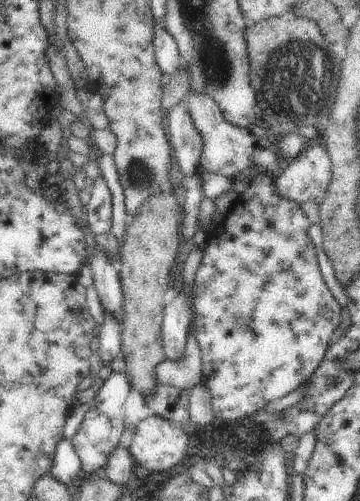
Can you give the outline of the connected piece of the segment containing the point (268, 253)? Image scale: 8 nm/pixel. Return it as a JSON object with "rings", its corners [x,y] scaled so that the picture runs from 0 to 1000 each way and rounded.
{"rings":[[[744,347],[717,349],[703,357],[697,371],[669,389],[664,389],[656,405],[656,417],[644,421],[644,429],[603,467],[581,471],[578,489],[569,497],[564,523],[547,541],[547,555],[539,571],[539,611],[542,611],[542,653],[536,665],[544,667],[556,689],[564,697],[564,721],[569,727],[569,764],[589,780],[594,796],[592,808],[606,842],[667,840],[717,824],[722,816],[733,816],[739,808],[764,804],[789,792],[800,792],[806,784],[822,780],[839,766],[856,762],[861,749],[878,741],[878,733],[889,729],[906,697],[911,697],[911,681],[922,673],[922,665],[933,661],[933,653],[944,649],[944,605],[922,593],[922,585],[911,581],[906,563],[894,561],[894,545],[883,533],[883,517],[878,517],[878,497],[867,477],[856,473],[856,453],[861,441],[850,437],[850,429],[833,417],[833,405],[783,393],[772,381],[769,351]]]}

